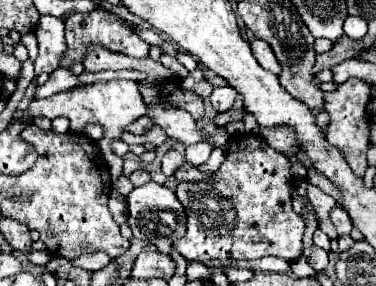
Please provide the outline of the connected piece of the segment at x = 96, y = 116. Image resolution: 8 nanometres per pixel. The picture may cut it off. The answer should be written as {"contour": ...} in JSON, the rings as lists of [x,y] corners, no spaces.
{"contour":[[[114,79],[114,81],[98,81],[98,83],[92,83],[92,85],[82,85],[82,87],[74,87],[74,89],[68,89],[68,91],[62,91],[62,93],[54,93],[52,97],[48,99],[38,99],[38,101],[32,101],[30,107],[28,107],[28,117],[48,117],[48,119],[54,119],[54,117],[68,117],[70,119],[70,132],[82,133],[84,125],[86,123],[100,123],[104,127],[104,141],[106,145],[100,145],[100,151],[110,167],[110,177],[112,181],[116,181],[122,173],[122,159],[116,157],[112,151],[110,151],[110,143],[112,139],[118,139],[120,133],[126,131],[126,127],[136,121],[138,117],[146,115],[148,113],[148,107],[146,103],[142,101],[142,95],[138,91],[138,85],[132,83],[132,81],[124,81],[124,79]]]}

